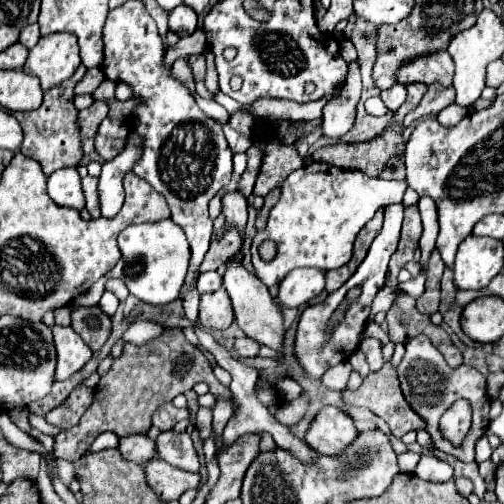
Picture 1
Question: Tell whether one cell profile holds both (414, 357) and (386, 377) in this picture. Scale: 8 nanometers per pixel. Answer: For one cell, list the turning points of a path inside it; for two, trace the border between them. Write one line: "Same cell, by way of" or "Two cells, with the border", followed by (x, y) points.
Two cells, with the border (397, 368), (397, 376), (402, 393), (410, 407), (426, 421), (426, 430)

